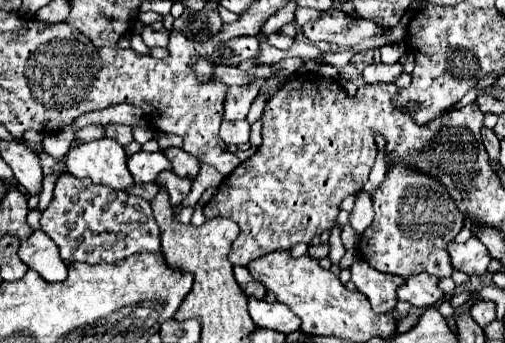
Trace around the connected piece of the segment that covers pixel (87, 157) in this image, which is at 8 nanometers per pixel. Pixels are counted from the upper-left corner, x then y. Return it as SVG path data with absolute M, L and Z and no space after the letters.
M109 138L69 150L67 170L75 178L89 178L93 184L103 184L113 190L127 190L135 184L127 170L127 154L123 146Z

